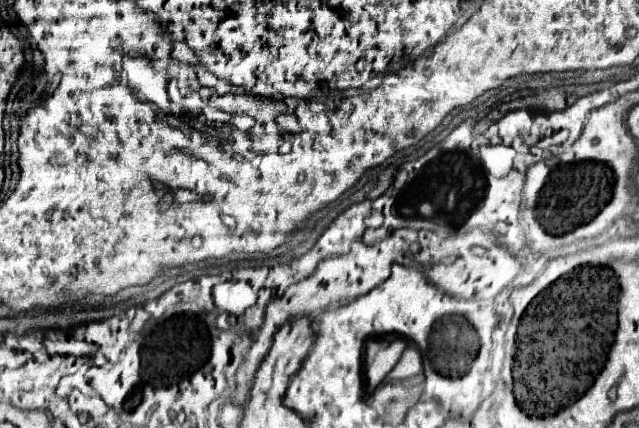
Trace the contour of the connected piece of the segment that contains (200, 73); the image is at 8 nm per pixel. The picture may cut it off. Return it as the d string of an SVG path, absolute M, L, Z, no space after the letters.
M197 63L197 67L194 67L197 73L199 83L205 87L217 87L217 77L209 72L207 69Z

